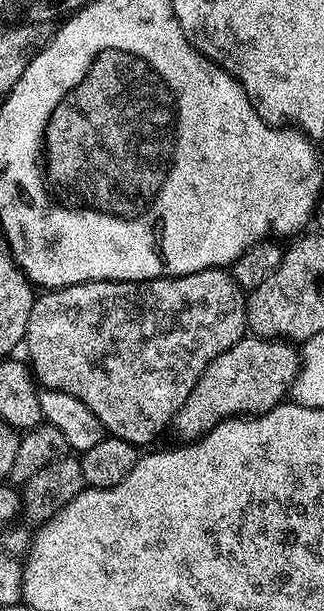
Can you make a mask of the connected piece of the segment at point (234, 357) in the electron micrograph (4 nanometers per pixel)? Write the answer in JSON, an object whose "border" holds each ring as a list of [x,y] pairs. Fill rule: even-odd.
{"border":[[[248,334],[239,339],[237,345],[209,361],[197,385],[193,385],[189,401],[181,405],[179,414],[175,416],[174,430],[179,430],[184,440],[194,441],[212,431],[224,419],[261,415],[273,409],[288,398],[300,364],[301,355],[294,342]]]}

